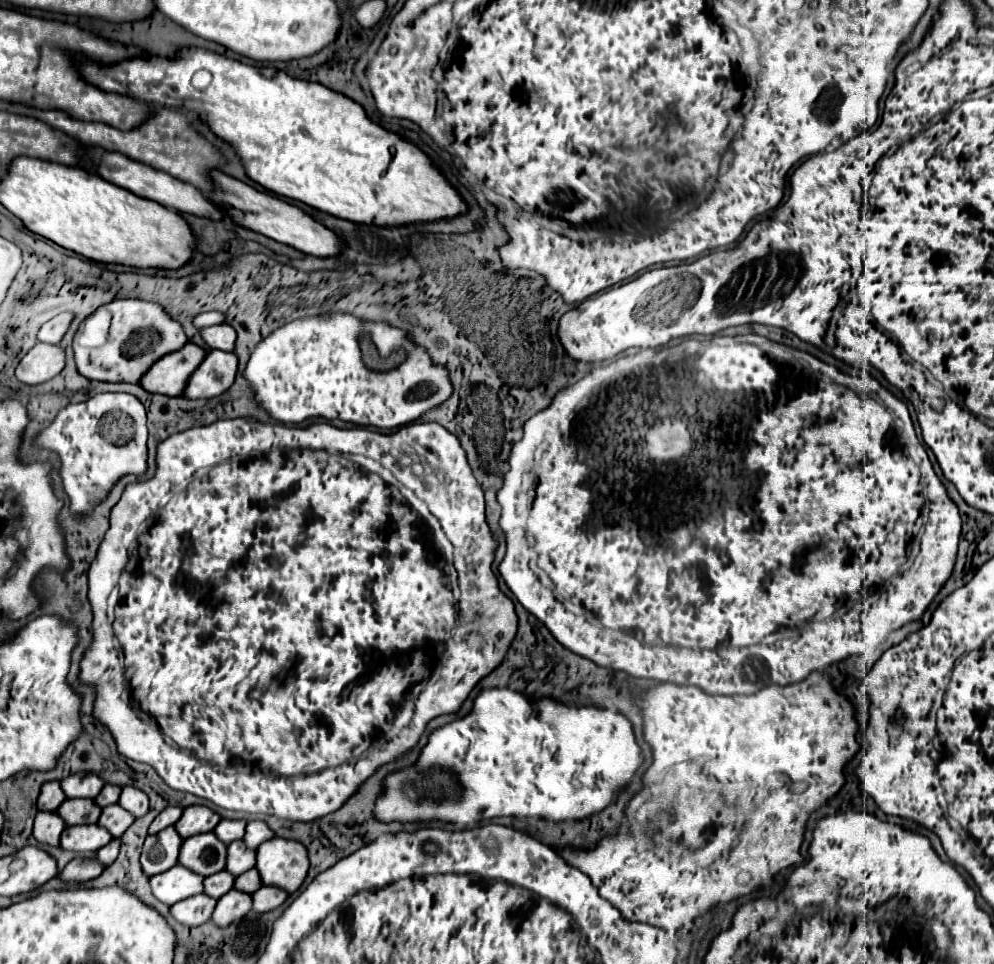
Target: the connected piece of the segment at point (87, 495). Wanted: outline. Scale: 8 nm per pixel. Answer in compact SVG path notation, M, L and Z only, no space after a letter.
M97 394L81 404L71 404L63 408L51 426L47 426L39 438L37 444L43 448L49 448L61 456L61 478L65 484L65 492L71 500L71 510L77 514L91 514L85 506L91 506L105 498L105 492L111 490L115 480L125 474L143 474L147 468L147 416L143 404L131 396L131 394Z

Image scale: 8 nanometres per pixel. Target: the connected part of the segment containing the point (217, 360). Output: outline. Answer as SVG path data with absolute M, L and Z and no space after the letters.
M211 350L201 366L193 372L185 396L187 398L215 398L223 394L237 374L237 356L233 352Z

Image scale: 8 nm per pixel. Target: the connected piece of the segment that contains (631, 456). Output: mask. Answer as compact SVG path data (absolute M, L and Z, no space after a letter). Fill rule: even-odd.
M757 334L735 336L735 338L713 336L707 340L699 340L697 346L699 346L699 352L689 352L687 364L683 364L683 360L679 360L679 364L675 364L675 368L671 368L671 348L667 348L667 356L663 356L663 364L659 364L659 360L651 360L651 350L649 350L649 358L647 358L647 350L643 350L643 364L641 364L641 354L637 354L637 356L625 356L609 366L595 368L589 376L579 380L579 384L573 384L571 388L565 388L559 396L555 396L553 404L547 410L541 410L539 414L535 414L533 418L529 418L525 422L525 434L513 446L513 452L509 458L511 470L505 476L505 486L497 494L497 500L503 508L499 524L501 524L501 530L507 538L507 554L499 566L499 572L505 580L505 584L515 594L515 598L523 604L523 608L529 610L533 616L537 616L551 630L551 634L571 652L585 656L591 662L597 662L599 666L607 666L611 670L623 670L623 672L637 676L637 678L649 678L649 680L673 682L673 684L693 684L709 694L755 694L769 684L787 686L793 682L801 682L813 670L823 670L823 668L831 666L833 662L839 662L847 656L853 656L853 654L861 656L861 654L873 652L887 638L889 632L901 628L907 622L919 620L923 616L927 606L933 602L933 598L937 596L937 592L941 590L941 586L947 582L947 578L953 572L957 544L959 544L959 536L961 536L959 510L953 504L953 500L947 496L945 486L935 476L933 466L929 464L927 452L915 436L915 428L909 418L907 406L901 400L897 400L889 390L885 390L885 387L865 371L856 377L841 374L837 368L821 362L820 359L807 352L787 348L785 344L775 344L775 342L761 338ZM717 394L723 394L723 400L715 400ZM653 434L661 434L663 442L653 442L655 440Z

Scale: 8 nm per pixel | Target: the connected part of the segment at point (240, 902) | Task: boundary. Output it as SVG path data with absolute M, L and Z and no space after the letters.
M233 888L231 892L227 892L217 900L211 920L219 926L227 926L231 924L231 920L241 920L249 910L251 910L251 896L247 892L239 892Z

